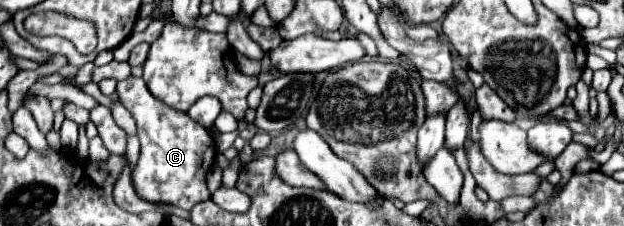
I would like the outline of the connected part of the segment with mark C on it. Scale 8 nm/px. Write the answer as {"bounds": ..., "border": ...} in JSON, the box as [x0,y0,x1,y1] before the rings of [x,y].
{"bounds":[117,78,215,210],"border":[[[127,78],[117,84],[121,104],[137,122],[141,154],[133,170],[133,188],[147,202],[165,202],[191,210],[197,202],[211,196],[207,188],[207,172],[215,164],[215,142],[207,128],[195,124],[185,112],[177,112],[155,100],[141,78]]]}

